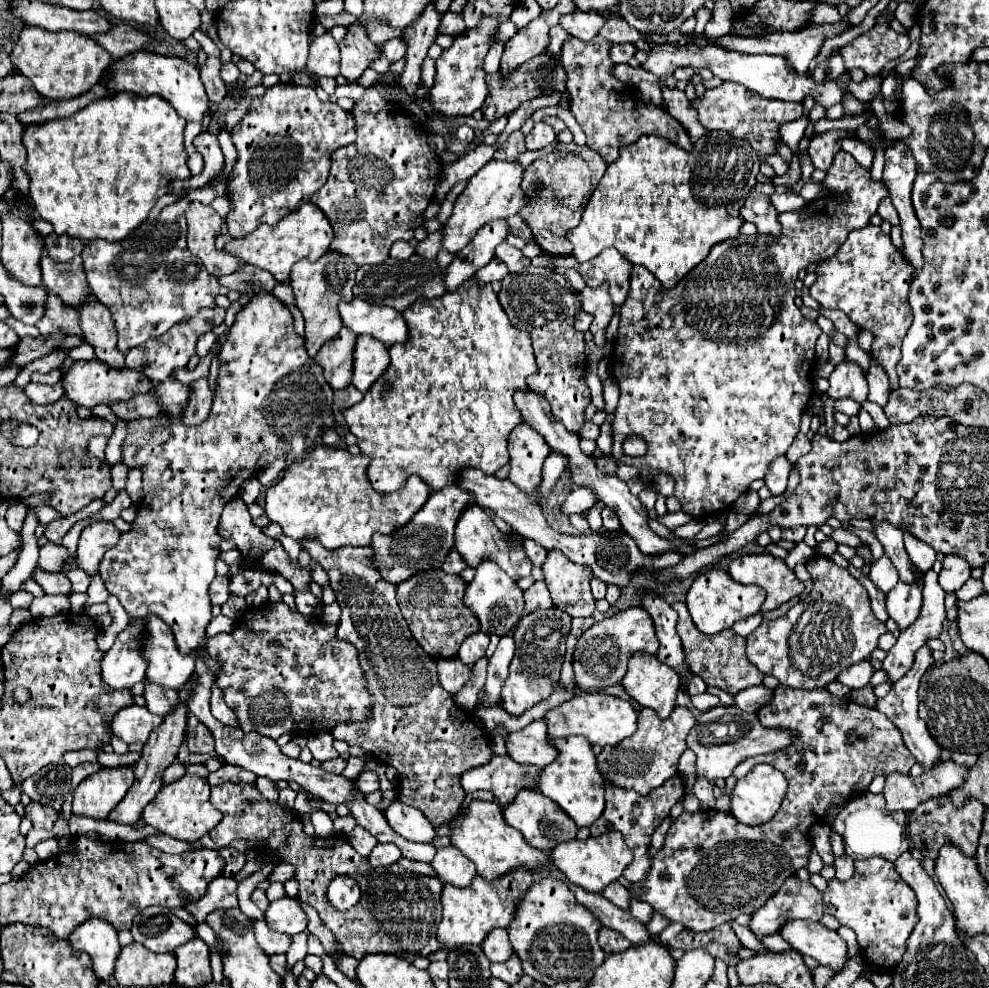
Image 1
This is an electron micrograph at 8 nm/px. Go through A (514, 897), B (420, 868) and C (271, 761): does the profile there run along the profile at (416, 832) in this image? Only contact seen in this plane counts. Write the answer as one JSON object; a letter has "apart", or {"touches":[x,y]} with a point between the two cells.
{"A":"apart","B":"apart","C":{"touches":[400,835]}}

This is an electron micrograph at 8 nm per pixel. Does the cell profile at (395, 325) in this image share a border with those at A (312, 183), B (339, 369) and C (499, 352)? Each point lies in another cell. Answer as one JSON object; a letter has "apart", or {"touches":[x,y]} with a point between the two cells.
{"A":"apart","B":{"touches":[351,330]},"C":{"touches":[408,332]}}

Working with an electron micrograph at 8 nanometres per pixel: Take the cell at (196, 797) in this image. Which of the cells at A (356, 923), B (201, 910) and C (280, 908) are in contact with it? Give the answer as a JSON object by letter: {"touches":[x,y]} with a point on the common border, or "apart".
{"A":{"touches":[214,808]},"B":"apart","C":"apart"}

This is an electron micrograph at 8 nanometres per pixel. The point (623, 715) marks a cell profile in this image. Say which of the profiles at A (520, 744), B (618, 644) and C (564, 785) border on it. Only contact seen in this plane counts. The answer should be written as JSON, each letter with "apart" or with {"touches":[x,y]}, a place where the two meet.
{"A":{"touches":[546,729]},"B":{"touches":[590,691]},"C":{"touches":[574,735]}}

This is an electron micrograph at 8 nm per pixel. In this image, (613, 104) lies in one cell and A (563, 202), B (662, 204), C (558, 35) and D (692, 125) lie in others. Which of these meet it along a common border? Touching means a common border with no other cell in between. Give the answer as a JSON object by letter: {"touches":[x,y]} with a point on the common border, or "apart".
{"A":{"touches":[598,152]},"B":{"touches":[658,136]},"C":{"touches":[563,44]},"D":{"touches":[678,122]}}

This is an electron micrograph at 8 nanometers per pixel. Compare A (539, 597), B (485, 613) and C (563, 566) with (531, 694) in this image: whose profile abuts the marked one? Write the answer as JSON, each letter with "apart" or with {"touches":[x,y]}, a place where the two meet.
{"A":{"touches":[541,609]},"B":{"touches":[518,622]},"C":{"touches":[563,611]}}

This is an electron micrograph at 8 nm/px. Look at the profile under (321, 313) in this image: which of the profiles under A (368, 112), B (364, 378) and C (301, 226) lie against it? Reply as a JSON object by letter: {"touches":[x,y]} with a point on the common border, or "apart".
{"A":{"touches":[346,256]},"B":"apart","C":{"touches":[302,259]}}

